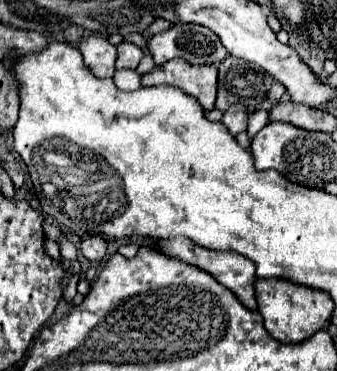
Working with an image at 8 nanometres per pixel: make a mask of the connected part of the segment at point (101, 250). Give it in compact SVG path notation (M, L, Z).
M101 234L87 236L81 244L81 254L91 262L101 262L107 256L107 240Z

